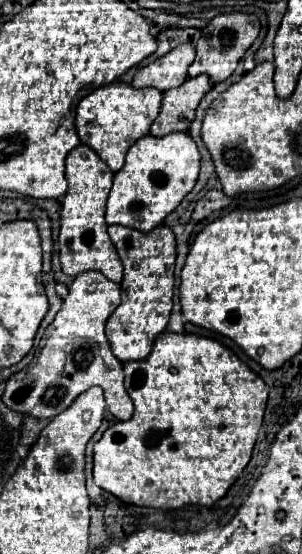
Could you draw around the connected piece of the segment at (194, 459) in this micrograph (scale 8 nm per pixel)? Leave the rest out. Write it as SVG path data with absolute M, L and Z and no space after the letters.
M162 332L156 338L154 348L148 358L138 360L138 362L124 362L124 376L126 376L124 386L134 402L134 416L128 422L116 422L114 426L110 426L102 434L102 438L96 442L96 446L94 446L94 482L102 490L114 494L116 498L130 502L130 504L138 504L138 506L152 506L152 508L164 508L164 510L182 508L186 504L212 506L216 500L220 500L226 494L226 490L232 486L232 482L242 474L242 470L250 462L252 448L255 446L258 430L262 426L264 408L266 408L266 400L268 400L268 386L264 384L264 380L258 374L254 374L232 350L224 348L220 342L198 336L198 334L176 334L176 332Z

